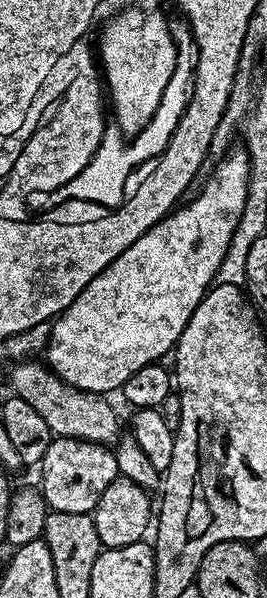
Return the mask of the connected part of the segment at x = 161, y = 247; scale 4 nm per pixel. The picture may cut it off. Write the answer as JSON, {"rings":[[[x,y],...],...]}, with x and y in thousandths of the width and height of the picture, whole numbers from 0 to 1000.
{"rings":[[[869,247],[809,269],[820,271],[790,298],[715,338],[704,334],[644,349],[584,376],[558,380],[558,386],[543,386],[543,393],[528,393],[498,413],[468,413],[468,420],[453,420],[453,426],[438,426],[438,433],[423,433],[393,453],[337,465],[300,482],[288,500],[273,500],[258,513],[202,532],[169,604],[232,637],[337,657],[416,661],[427,651],[431,656],[457,652],[483,627],[528,620],[528,614],[547,610],[607,605],[610,595],[622,590],[629,595],[652,585],[727,517],[790,483],[828,446],[828,433],[843,433],[843,420],[858,420],[888,373],[918,353],[940,298],[940,269],[921,247]]]}

